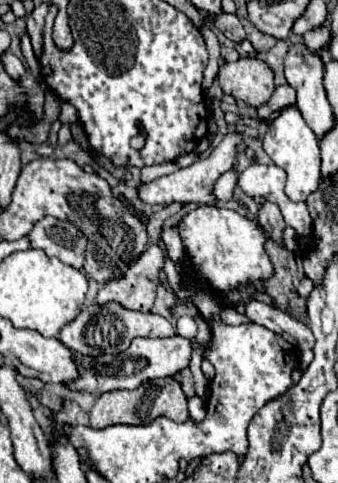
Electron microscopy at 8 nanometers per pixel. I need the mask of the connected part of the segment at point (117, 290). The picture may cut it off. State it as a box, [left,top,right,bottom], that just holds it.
[97,247,163,313]

